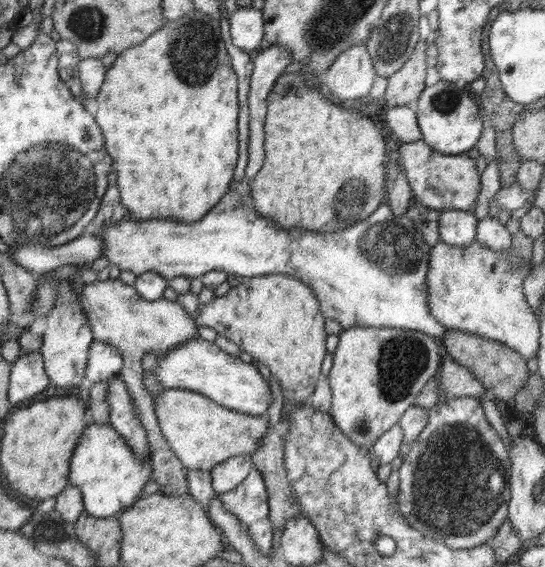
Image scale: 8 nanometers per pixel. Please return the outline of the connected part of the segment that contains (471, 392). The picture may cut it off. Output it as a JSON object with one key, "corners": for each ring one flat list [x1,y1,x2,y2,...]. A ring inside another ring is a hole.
{"corners":[[442,353,438,382,450,397,471,396,483,398,487,390,465,366,458,365,449,354]]}

